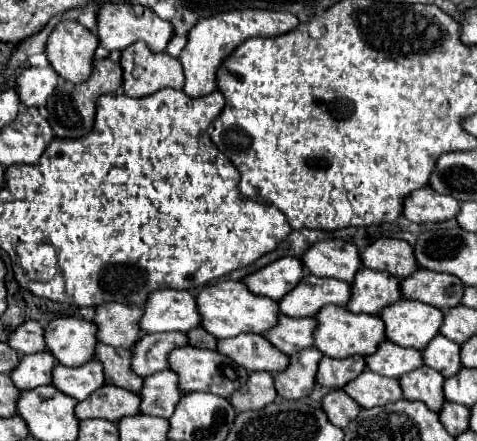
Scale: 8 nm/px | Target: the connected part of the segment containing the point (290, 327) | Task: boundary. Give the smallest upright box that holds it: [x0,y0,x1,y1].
[265,316,315,354]

